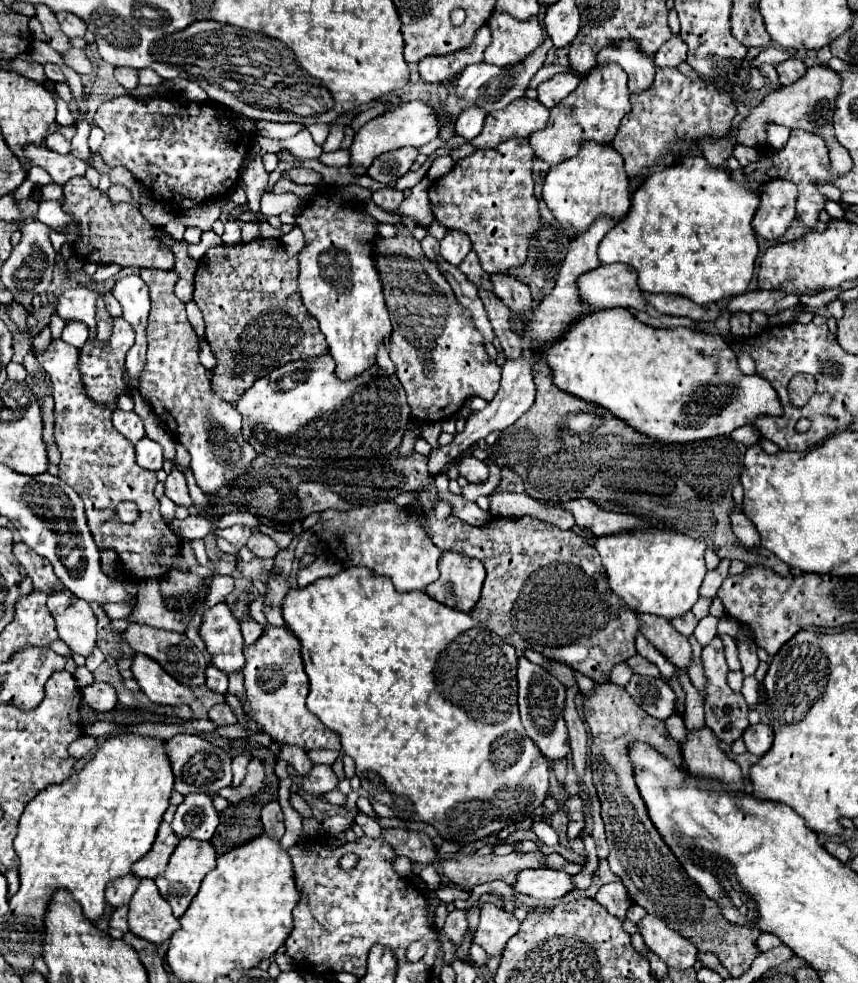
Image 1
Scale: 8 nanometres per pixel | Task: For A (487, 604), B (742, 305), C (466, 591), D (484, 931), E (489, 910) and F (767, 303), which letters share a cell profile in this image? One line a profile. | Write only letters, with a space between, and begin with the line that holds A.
A
B F
C
D E

